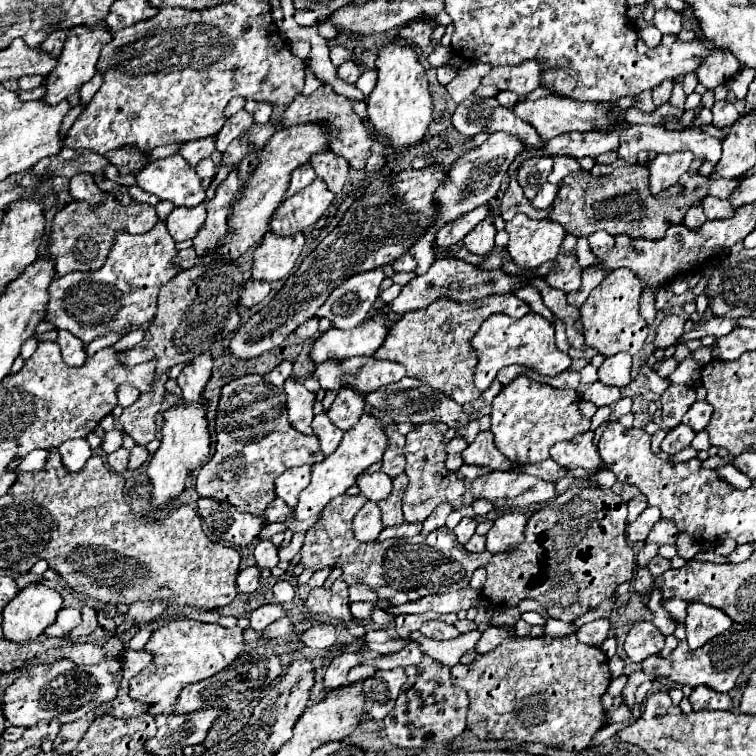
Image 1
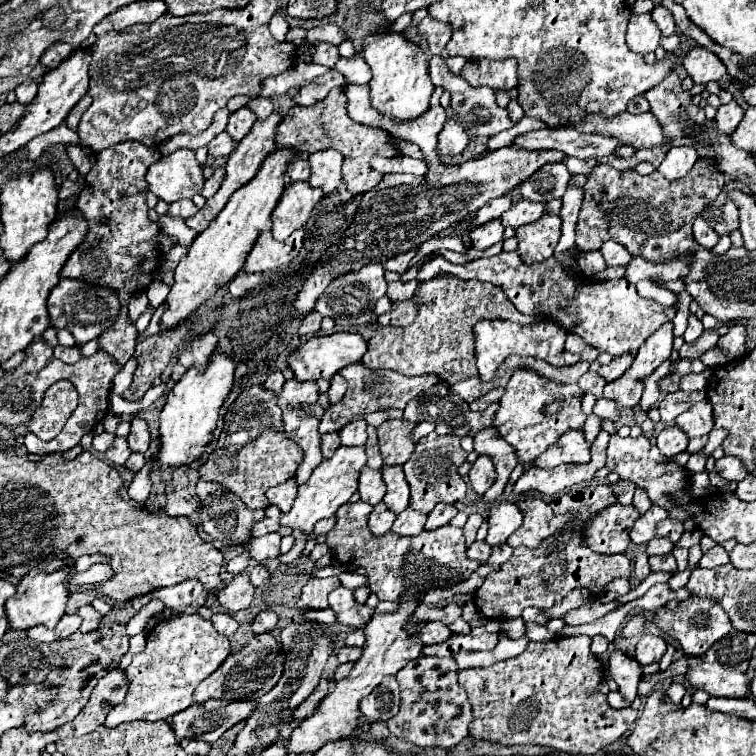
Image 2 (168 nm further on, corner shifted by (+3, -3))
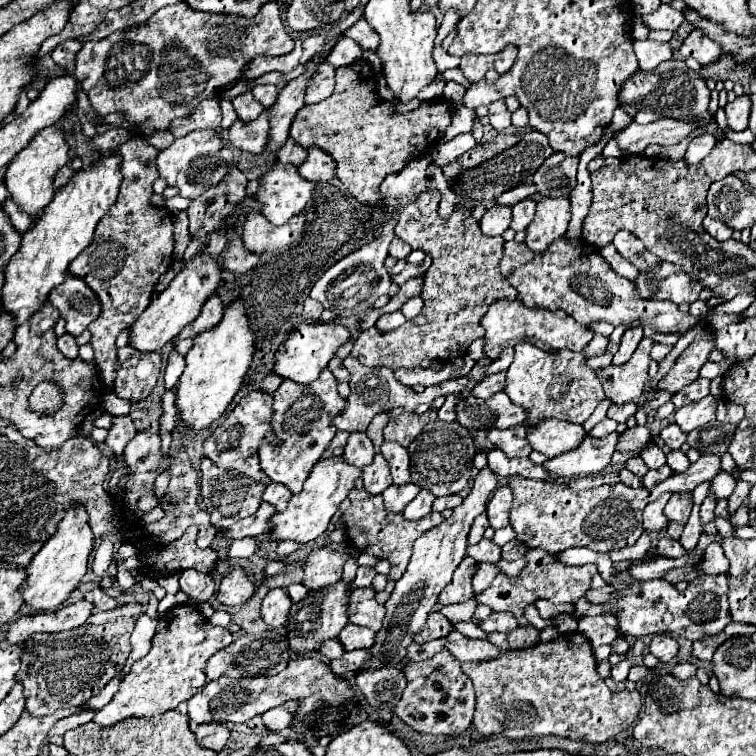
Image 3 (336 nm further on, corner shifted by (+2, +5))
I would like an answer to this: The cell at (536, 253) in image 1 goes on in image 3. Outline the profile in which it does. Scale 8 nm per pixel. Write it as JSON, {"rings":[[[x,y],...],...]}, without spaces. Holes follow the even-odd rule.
{"rings":[[[542,198],[536,206],[532,224],[526,230],[526,246],[534,252],[546,250],[554,240],[566,234],[570,222],[570,200]]]}

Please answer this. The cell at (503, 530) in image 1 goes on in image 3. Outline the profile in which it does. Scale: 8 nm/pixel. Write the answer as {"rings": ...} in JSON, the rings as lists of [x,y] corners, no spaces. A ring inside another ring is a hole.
{"rings":[[[500,486],[494,496],[488,502],[488,520],[494,530],[508,526],[508,514],[510,514],[510,504],[512,504],[512,490],[508,486]]]}

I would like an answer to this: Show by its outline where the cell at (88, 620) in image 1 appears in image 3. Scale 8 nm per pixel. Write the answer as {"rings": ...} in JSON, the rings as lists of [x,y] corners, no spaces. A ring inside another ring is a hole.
{"rings":[[[98,586],[98,588],[94,588],[94,590],[90,590],[84,598],[86,598],[88,602],[92,602],[92,604],[94,604],[94,614],[96,614],[96,612],[110,610],[110,608],[116,608],[116,606],[118,606],[118,600],[116,600],[116,598],[112,598],[112,596],[108,596],[100,586]]]}

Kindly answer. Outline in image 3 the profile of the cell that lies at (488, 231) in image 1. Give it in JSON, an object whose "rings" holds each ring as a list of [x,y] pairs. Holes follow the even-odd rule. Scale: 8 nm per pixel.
{"rings":[[[496,204],[496,206],[490,206],[482,216],[480,228],[486,236],[500,236],[510,226],[510,220],[512,220],[512,208]]]}

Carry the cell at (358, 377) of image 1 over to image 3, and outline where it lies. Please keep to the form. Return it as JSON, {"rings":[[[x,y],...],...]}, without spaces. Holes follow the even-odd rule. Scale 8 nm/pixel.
{"rings":[[[348,356],[344,360],[344,366],[348,368],[350,372],[350,388],[352,388],[352,394],[348,398],[348,406],[346,410],[334,418],[334,426],[338,430],[344,430],[344,432],[366,432],[368,424],[372,422],[372,418],[380,412],[386,412],[386,410],[392,410],[392,408],[398,408],[402,406],[404,410],[414,410],[418,404],[414,402],[414,396],[416,392],[404,384],[400,384],[394,376],[392,376],[392,370],[388,368],[370,368],[370,366],[362,366],[358,360],[354,360],[352,356]]]}

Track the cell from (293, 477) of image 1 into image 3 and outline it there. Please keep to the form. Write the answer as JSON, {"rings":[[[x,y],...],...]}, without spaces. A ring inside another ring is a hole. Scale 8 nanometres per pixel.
{"rings":[[[272,482],[272,484],[268,484],[268,486],[266,486],[266,490],[264,490],[264,494],[262,494],[262,500],[264,500],[264,502],[274,504],[274,508],[276,508],[278,512],[282,512],[282,510],[286,508],[286,504],[288,504],[290,496],[292,496],[292,494],[290,494],[290,490],[288,490],[288,488],[284,488],[282,484]]]}

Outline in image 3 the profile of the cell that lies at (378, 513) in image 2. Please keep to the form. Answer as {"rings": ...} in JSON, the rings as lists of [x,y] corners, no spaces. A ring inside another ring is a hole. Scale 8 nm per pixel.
{"rings":[[[402,484],[402,486],[390,486],[388,490],[382,492],[384,502],[386,502],[386,510],[388,512],[400,512],[406,508],[408,502],[412,502],[416,498],[416,494],[420,492],[420,488],[416,484]]]}

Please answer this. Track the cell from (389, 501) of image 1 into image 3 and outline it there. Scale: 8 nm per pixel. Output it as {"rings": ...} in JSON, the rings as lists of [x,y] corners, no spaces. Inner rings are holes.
{"rings":[[[384,442],[380,452],[384,454],[384,458],[390,464],[394,484],[410,482],[410,454],[408,454],[408,450],[404,446],[400,446],[398,442]]]}

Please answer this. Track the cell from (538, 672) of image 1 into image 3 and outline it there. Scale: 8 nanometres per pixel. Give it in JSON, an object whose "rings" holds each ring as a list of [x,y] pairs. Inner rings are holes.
{"rings":[[[580,632],[560,634],[552,642],[538,642],[524,650],[500,652],[494,660],[466,662],[462,672],[474,682],[476,712],[474,728],[480,734],[508,736],[508,738],[536,738],[536,736],[564,736],[570,740],[606,742],[626,730],[640,714],[638,690],[612,692],[596,672],[596,658],[588,638]]]}

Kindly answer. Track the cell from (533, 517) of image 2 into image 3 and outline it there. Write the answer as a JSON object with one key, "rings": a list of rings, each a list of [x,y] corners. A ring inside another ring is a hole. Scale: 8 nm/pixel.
{"rings":[[[702,454],[698,462],[690,464],[684,472],[674,472],[654,488],[630,488],[626,484],[598,486],[590,490],[572,492],[562,480],[528,480],[522,476],[508,476],[508,486],[514,494],[510,524],[516,530],[516,538],[528,548],[542,548],[550,554],[560,554],[572,546],[586,546],[594,552],[612,552],[636,544],[642,528],[642,510],[648,502],[660,494],[688,492],[702,482],[710,482],[720,470],[720,458],[714,454]]]}

